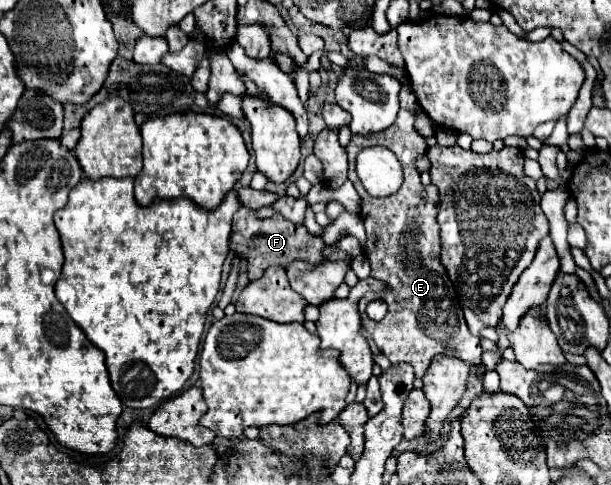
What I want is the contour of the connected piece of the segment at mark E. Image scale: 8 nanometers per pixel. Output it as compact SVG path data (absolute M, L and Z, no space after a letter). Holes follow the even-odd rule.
M400 109L396 123L384 133L376 133L372 137L356 137L348 145L348 179L354 183L356 191L362 197L360 217L366 225L368 233L368 261L372 267L372 277L388 283L388 291L384 293L369 293L358 303L360 321L364 329L372 335L376 347L384 353L390 363L410 363L414 367L416 377L424 377L426 369L434 355L454 355L464 363L480 365L482 347L480 337L468 331L464 321L460 301L454 285L444 273L440 265L440 229L436 223L438 215L438 189L434 185L424 187L420 183L420 175L416 171L416 157L426 153L426 139L420 137L414 129L414 115L406 109ZM382 145L390 149L400 165L404 167L404 183L402 187L388 197L372 197L362 187L356 175L356 157L362 149ZM382 297L388 305L388 313L382 321L372 321L366 315L366 308L373 299Z

